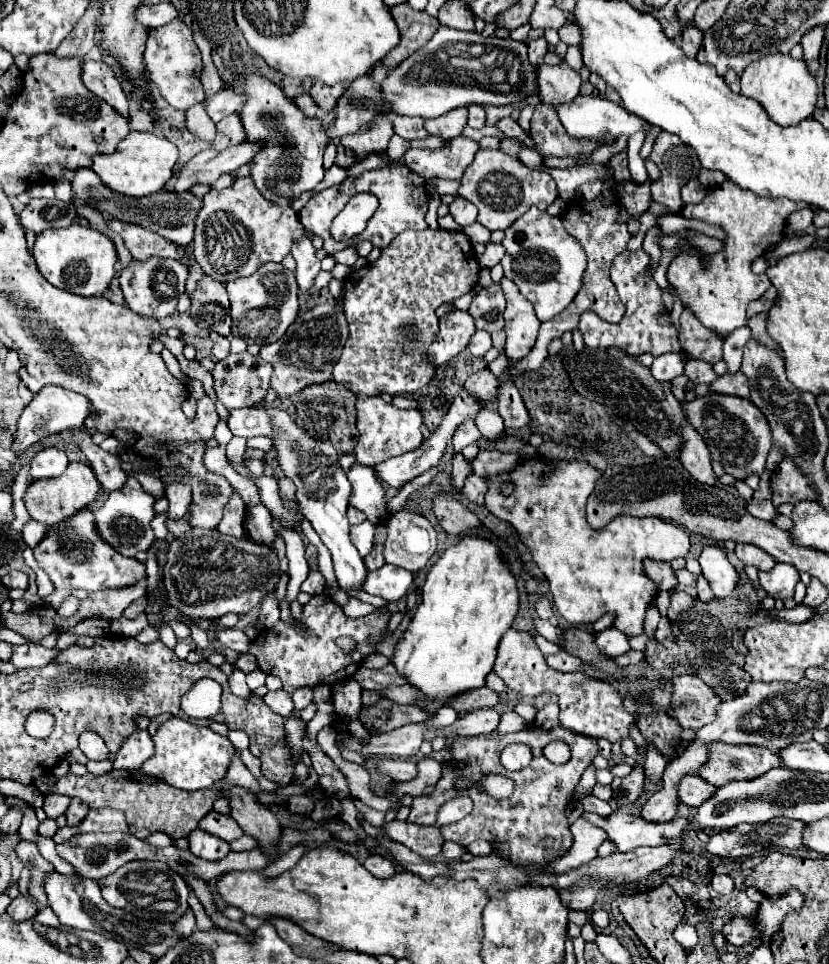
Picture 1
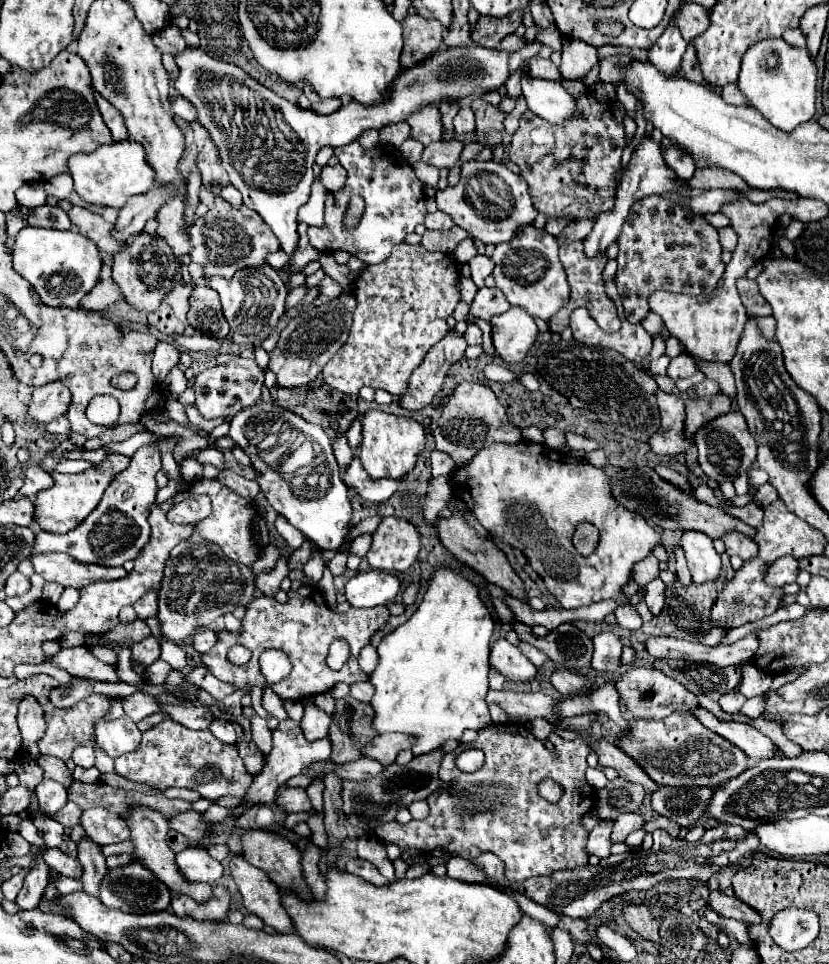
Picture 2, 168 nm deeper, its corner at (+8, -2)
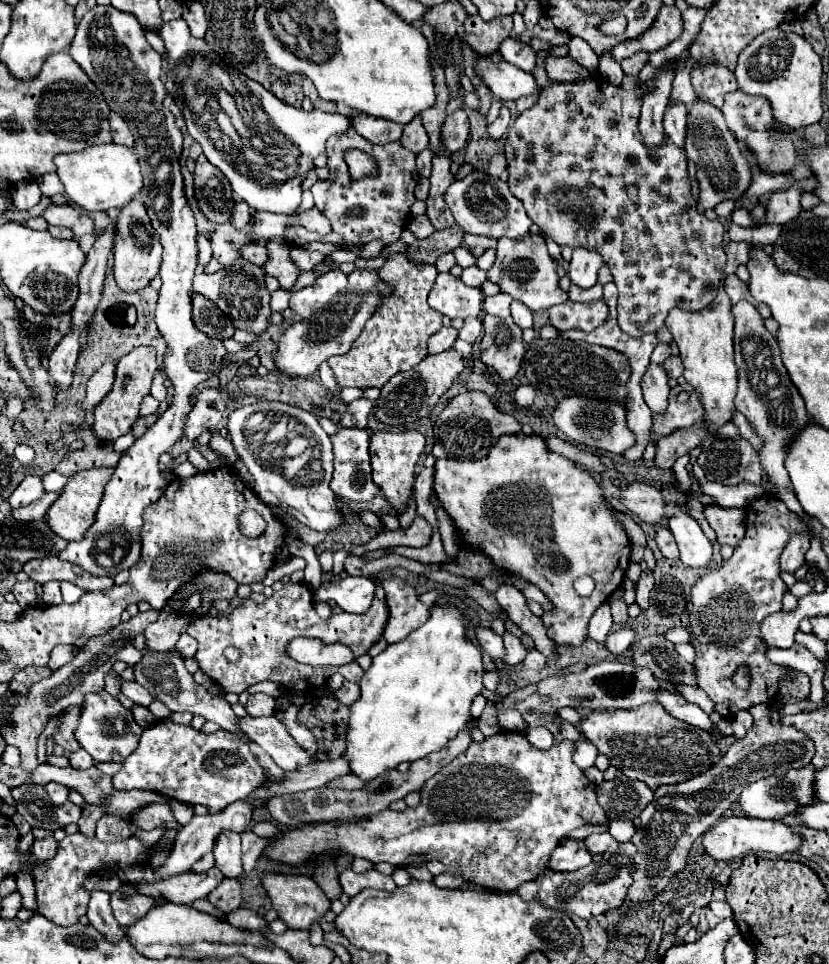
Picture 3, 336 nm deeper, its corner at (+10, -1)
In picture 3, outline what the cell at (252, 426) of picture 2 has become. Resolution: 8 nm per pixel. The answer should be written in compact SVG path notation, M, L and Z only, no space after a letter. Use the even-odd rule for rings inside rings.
M258 401L230 415L228 433L236 453L254 477L256 495L264 503L282 507L300 523L316 531L332 531L344 523L344 517L336 507L336 495L332 495L332 489L328 487L328 483L332 481L332 443L312 413L286 403ZM296 437L308 441L306 479L286 479L280 469L280 461L286 455L286 447Z

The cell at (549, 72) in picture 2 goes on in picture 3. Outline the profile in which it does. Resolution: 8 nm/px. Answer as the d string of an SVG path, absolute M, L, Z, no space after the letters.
M510 37L504 39L500 45L500 55L504 61L516 65L522 71L532 71L536 67L536 53L524 41L514 41Z

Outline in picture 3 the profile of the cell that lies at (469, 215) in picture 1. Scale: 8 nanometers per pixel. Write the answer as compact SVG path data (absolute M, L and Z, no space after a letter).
M418 215L418 217L412 217L408 221L408 229L414 233L416 239L426 239L434 233L434 227L428 223L428 217L426 215Z

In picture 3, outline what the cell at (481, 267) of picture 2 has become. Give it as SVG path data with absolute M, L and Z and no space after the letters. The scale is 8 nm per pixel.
M472 265L472 267L464 269L464 273L462 273L460 279L462 279L466 285L470 285L470 287L480 287L480 285L486 281L486 271L482 271L482 269L478 269L476 265Z

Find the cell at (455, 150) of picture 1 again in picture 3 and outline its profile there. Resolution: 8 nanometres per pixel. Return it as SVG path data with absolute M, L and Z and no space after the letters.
M426 149L422 153L418 153L416 155L416 167L418 167L420 175L428 175L432 169L432 153Z

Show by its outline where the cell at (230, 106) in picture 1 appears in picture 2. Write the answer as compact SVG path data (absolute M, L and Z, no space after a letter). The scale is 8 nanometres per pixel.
M182 97L170 99L170 106L174 116L186 118L188 122L196 122L196 108Z

